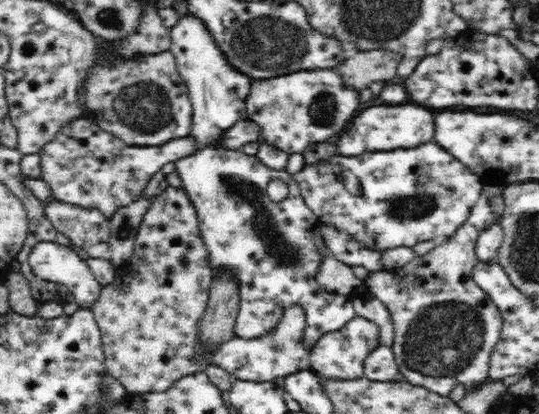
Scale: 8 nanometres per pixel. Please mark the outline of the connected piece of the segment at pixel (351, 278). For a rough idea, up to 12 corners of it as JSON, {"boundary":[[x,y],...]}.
{"boundary":[[328,252],[316,272],[320,290],[351,297],[364,284]]}

